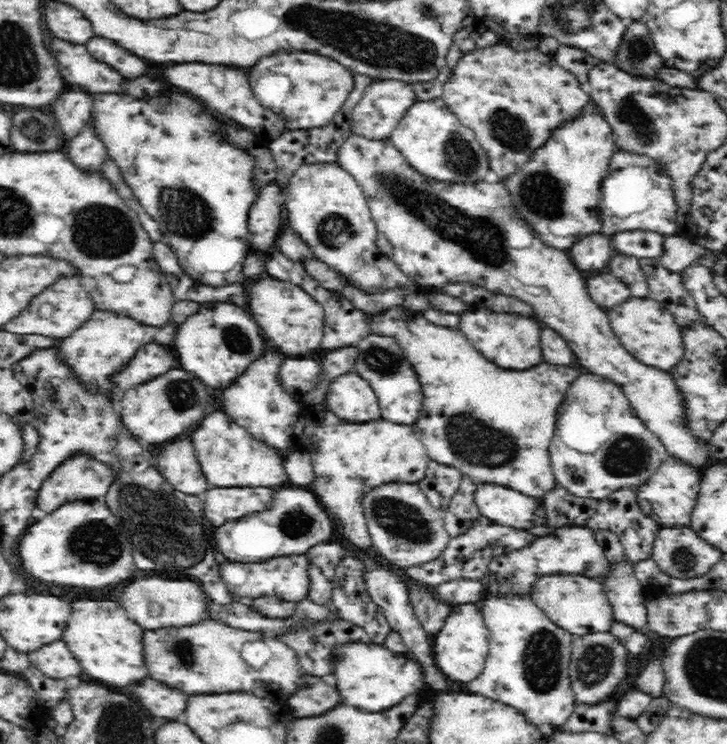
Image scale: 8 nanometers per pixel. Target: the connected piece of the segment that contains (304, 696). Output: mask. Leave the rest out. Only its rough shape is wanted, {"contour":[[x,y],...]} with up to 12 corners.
{"contour":[[316,675],[290,697],[295,719],[324,716],[342,705],[338,690]]}

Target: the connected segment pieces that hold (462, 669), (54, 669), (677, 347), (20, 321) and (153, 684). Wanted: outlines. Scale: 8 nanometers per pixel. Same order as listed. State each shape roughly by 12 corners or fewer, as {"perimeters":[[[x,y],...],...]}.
{"perimeters":[[[474,604],[451,607],[433,642],[453,682],[476,678],[489,630]],[[66,642],[28,654],[48,678],[86,676]],[[632,297],[608,310],[628,352],[673,371],[682,327],[657,300]],[[60,276],[8,332],[57,343],[95,311],[76,276]],[[156,680],[134,694],[154,716],[178,718],[188,694]]]}

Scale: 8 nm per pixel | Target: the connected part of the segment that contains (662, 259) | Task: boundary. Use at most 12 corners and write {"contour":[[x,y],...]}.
{"contour":[[676,234],[666,235],[658,260],[678,272],[705,252]]}

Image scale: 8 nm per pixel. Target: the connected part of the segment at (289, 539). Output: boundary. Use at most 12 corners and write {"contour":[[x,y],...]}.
{"contour":[[279,489],[275,507],[215,527],[232,562],[305,554],[333,516],[312,490]]}

